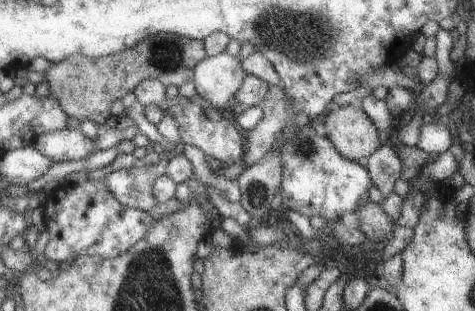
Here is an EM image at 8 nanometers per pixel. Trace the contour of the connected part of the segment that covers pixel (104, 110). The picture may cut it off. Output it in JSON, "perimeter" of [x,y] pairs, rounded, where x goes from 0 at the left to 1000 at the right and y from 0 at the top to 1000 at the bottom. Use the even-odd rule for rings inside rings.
{"perimeter":[[[333,106],[251,170],[206,186],[154,174],[126,199],[105,203],[91,257],[101,264],[101,305],[124,328],[143,376],[162,379],[168,392],[189,386],[206,405],[236,389],[227,350],[232,334],[276,296],[297,257],[328,254],[347,280],[362,270],[375,283],[402,257],[408,212],[429,183],[434,170],[423,129]]]}

